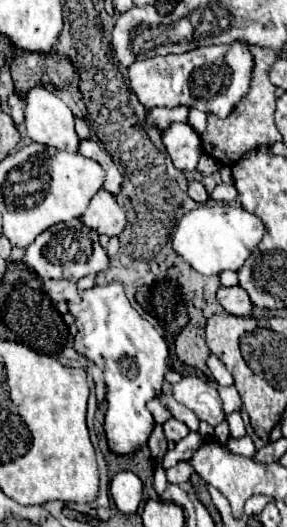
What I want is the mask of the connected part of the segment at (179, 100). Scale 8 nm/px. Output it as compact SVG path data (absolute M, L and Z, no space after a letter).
M245 42L203 46L179 56L153 56L133 62L129 66L129 84L147 110L153 106L187 106L215 114L219 118L227 118L241 102L241 98L249 94L253 64L253 56Z

